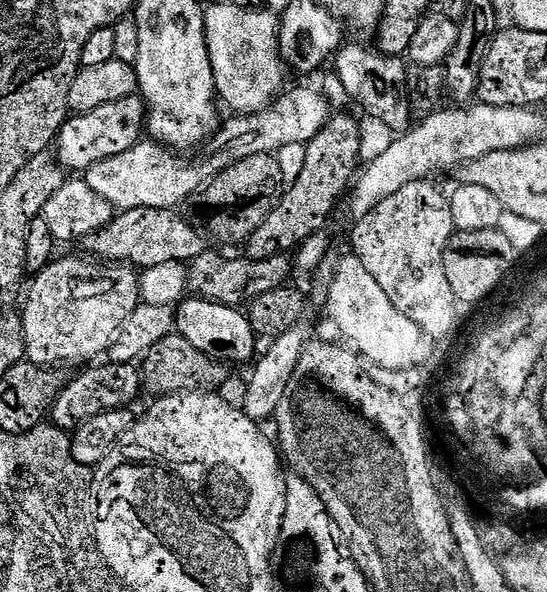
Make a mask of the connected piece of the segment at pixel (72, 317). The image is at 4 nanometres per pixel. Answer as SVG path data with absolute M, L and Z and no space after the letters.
M56 260L37 274L36 281L28 292L28 301L24 304L24 316L22 315L24 350L31 363L41 366L76 364L99 352L100 355L107 353L122 322L126 322L137 304L141 303L140 282L131 267L88 260Z

